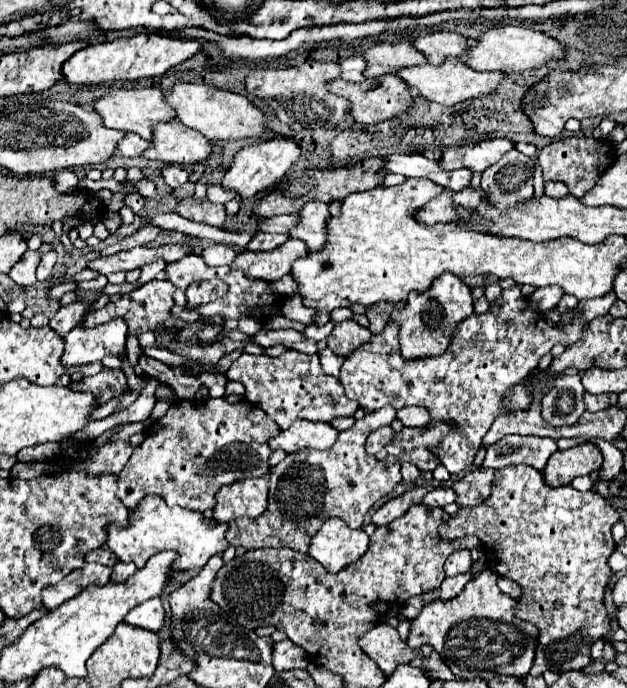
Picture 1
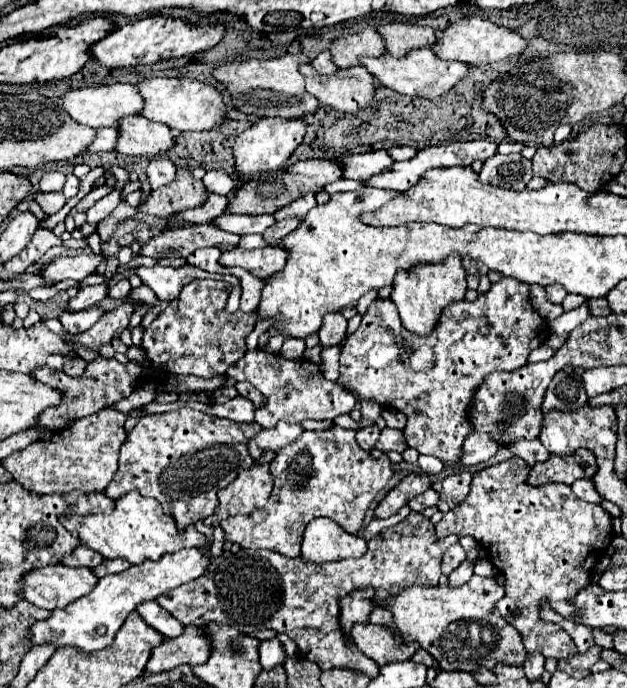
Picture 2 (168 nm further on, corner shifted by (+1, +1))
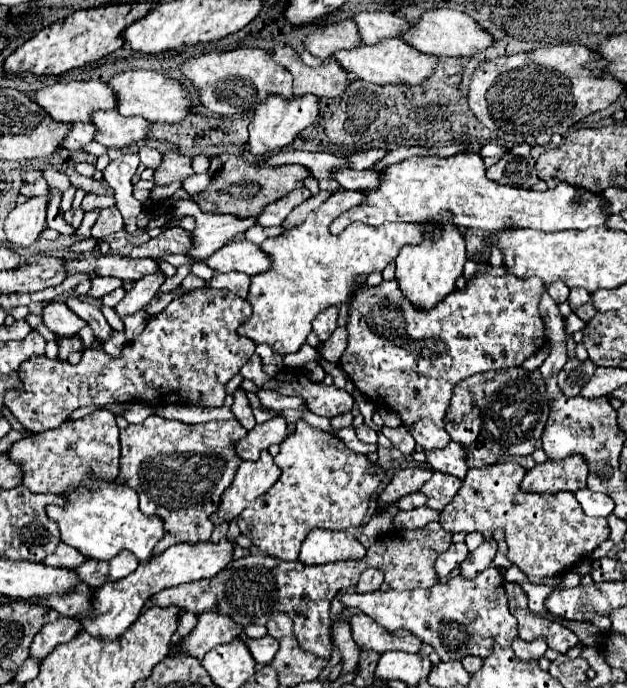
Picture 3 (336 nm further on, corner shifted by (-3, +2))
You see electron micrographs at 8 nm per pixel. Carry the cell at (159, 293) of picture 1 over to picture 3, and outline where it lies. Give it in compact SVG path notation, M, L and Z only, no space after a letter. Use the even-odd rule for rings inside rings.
M51 301L49 305L45 305L41 317L43 325L59 337L73 337L79 333L81 327L87 325L63 301Z

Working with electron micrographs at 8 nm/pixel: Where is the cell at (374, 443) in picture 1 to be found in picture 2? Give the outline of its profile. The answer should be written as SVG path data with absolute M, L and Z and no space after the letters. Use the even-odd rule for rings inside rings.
M367 426L367 428L361 428L359 432L357 432L357 440L359 440L359 446L363 448L363 450L373 450L373 446L375 446L375 442L379 440L379 426Z

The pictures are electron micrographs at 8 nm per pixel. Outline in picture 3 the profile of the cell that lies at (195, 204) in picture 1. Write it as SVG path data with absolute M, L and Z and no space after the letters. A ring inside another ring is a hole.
M177 149L163 151L163 163L155 171L155 185L169 185L175 179L183 181L193 173L191 159Z

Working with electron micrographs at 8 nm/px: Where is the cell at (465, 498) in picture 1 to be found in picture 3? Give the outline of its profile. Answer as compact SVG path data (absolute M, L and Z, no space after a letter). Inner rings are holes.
M433 473L433 477L419 489L427 497L427 507L441 511L451 499L457 495L461 487L461 481L455 479L453 475L443 475L443 473Z

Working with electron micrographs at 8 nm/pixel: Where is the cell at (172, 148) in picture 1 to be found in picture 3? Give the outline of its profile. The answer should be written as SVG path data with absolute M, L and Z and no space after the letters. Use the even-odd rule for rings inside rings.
M115 109L91 113L91 123L97 129L95 139L103 147L129 147L143 141L149 131L149 123L145 119L123 117L115 113Z

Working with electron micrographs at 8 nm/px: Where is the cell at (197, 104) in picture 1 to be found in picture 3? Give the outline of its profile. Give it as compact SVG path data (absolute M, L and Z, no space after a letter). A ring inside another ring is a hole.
M123 71L113 75L107 85L113 89L113 95L117 99L117 111L125 117L139 115L147 121L159 121L159 123L177 123L185 119L191 107L191 99L187 89L175 81L167 79L161 73L155 71Z

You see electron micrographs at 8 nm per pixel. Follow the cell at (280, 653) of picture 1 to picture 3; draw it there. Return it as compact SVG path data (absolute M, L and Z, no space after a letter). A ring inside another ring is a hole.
M245 637L243 641L245 641L247 649L251 651L253 659L259 665L267 665L275 657L275 651L279 649L279 645L275 643L275 639L271 639L271 637L261 637L261 639L249 639L249 637Z

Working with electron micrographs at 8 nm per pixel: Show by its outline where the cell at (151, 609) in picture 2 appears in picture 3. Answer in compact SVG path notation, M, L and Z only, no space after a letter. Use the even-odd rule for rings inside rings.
M187 611L181 613L181 615L179 615L179 625L177 625L177 643L179 643L181 639L185 639L195 625L197 625L197 617L195 617L193 613L187 613Z

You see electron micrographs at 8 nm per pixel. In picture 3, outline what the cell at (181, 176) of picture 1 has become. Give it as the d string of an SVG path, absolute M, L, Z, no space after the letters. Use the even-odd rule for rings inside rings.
M139 145L139 159L141 159L141 163L143 165L147 165L147 167L159 167L159 163L163 161L161 159L161 153L157 151L157 149L153 149L153 147L145 147L145 145Z

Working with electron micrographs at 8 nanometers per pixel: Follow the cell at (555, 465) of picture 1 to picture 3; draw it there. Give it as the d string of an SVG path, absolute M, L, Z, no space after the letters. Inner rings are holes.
M575 455L565 457L561 461L545 461L543 465L535 465L523 477L523 491L529 493L557 493L557 491L571 491L585 487L587 479L587 463Z

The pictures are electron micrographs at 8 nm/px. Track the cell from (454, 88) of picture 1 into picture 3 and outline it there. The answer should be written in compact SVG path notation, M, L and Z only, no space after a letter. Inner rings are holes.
M391 37L391 39L381 39L375 45L359 45L355 49L341 49L333 53L333 59L347 71L357 75L363 81L375 83L375 85L387 85L387 83L421 83L423 79L427 79L437 63L437 57L425 55L417 49L413 49L411 45L403 43L403 39L399 37Z

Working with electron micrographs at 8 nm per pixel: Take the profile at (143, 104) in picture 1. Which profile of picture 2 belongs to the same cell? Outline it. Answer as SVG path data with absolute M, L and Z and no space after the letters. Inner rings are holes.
M107 84L107 86L97 86L97 88L79 88L79 90L69 90L61 98L63 108L71 114L71 118L79 120L79 124L91 126L91 128L119 128L121 120L127 116L135 116L143 110L143 98L139 94L139 88L133 84Z

